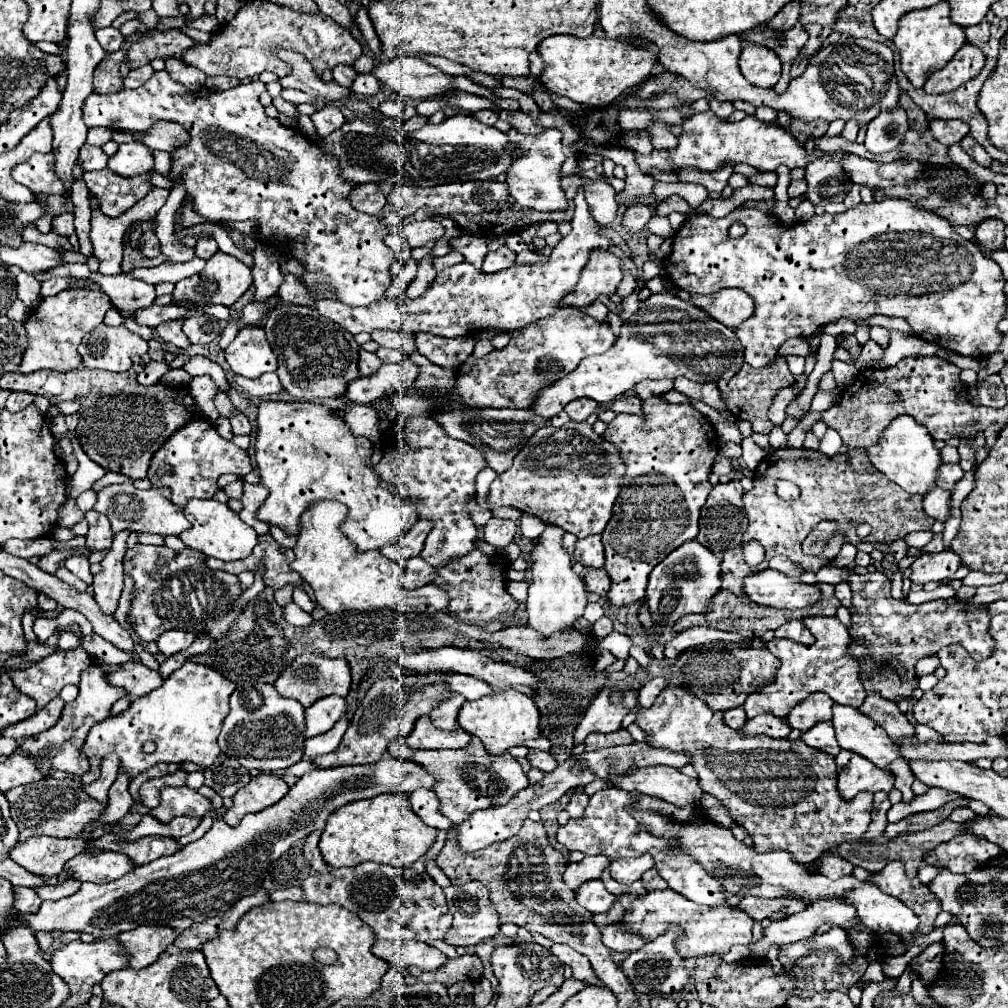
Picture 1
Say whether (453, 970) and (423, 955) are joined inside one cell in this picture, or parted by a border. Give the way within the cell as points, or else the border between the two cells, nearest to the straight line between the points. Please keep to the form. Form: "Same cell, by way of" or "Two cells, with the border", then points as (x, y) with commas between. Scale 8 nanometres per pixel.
Two cells, with the border (408, 969), (408, 967), (417, 967), (425, 972), (430, 972), (444, 966), (448, 959)

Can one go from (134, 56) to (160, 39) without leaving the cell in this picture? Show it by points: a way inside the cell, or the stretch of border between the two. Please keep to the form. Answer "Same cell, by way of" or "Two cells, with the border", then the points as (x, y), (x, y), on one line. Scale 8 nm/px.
Same cell, by way of (146, 44)

